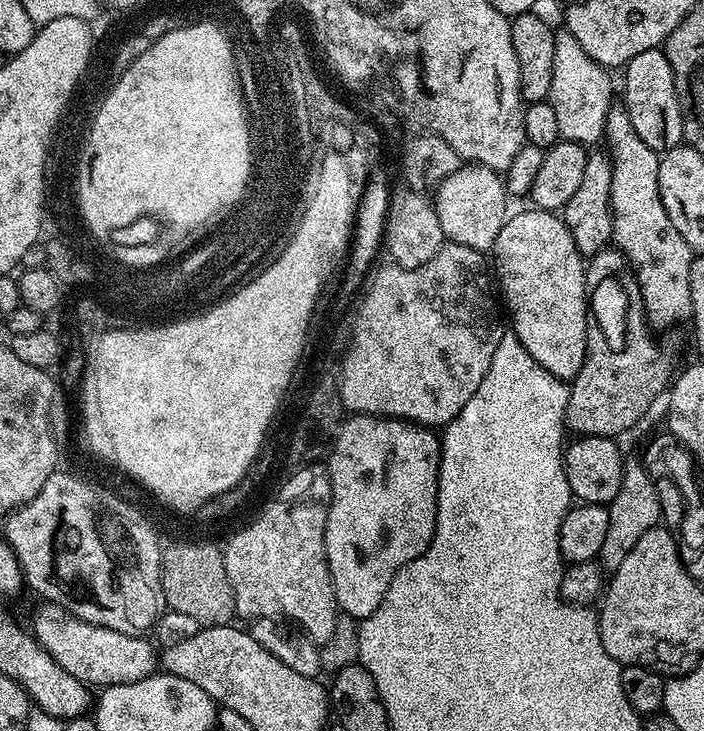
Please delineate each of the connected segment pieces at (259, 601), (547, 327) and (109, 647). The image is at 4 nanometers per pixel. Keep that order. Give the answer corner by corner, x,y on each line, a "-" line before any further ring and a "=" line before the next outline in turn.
302,472
288,487
267,515
255,527
237,536
228,551
228,570
236,586
236,616
251,618
285,616
300,624
305,637
319,646
330,638
338,615
334,586
324,549
326,518
332,501
328,475
=
529,208
530,210
524,210
518,214
513,213
509,215
498,238
495,240
495,244
492,249
492,256
494,256
494,262
492,266
494,274
496,274
500,280
498,281
498,290
500,293
503,305
504,305
507,317
510,316
510,322
512,324
512,334
519,338
522,342
522,346
525,346
526,352
530,354
532,358
540,366
547,370
548,373
554,374
560,380
568,382
576,376
578,370
581,369
582,362
585,360
585,348
588,341
588,301
587,301
587,269
584,257
581,255
577,248
577,244
573,238
571,230
566,226
563,217
560,217
557,213
548,212
544,209
=
40,602
32,616
30,631
46,654
50,654
50,658
66,670
66,674
74,674
74,678
89,686
97,684
100,690
126,682
138,682
153,675
158,668
158,652
151,639
94,626
57,604

